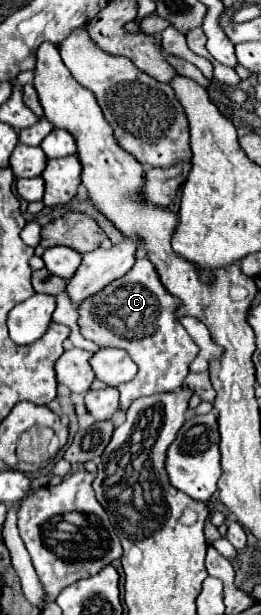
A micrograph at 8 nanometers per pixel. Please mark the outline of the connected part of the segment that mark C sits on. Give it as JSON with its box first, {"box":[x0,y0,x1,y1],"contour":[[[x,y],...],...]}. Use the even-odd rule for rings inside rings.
{"box":[80,259,198,411],"contour":[[[136,259],[134,267],[124,277],[112,281],[96,293],[96,297],[88,297],[88,301],[80,305],[80,333],[100,347],[120,347],[128,351],[132,361],[138,365],[136,377],[118,385],[122,411],[128,411],[134,399],[172,393],[182,387],[182,381],[188,375],[188,365],[198,355],[198,345],[176,321],[176,307],[178,301],[166,293],[148,259]]]}

